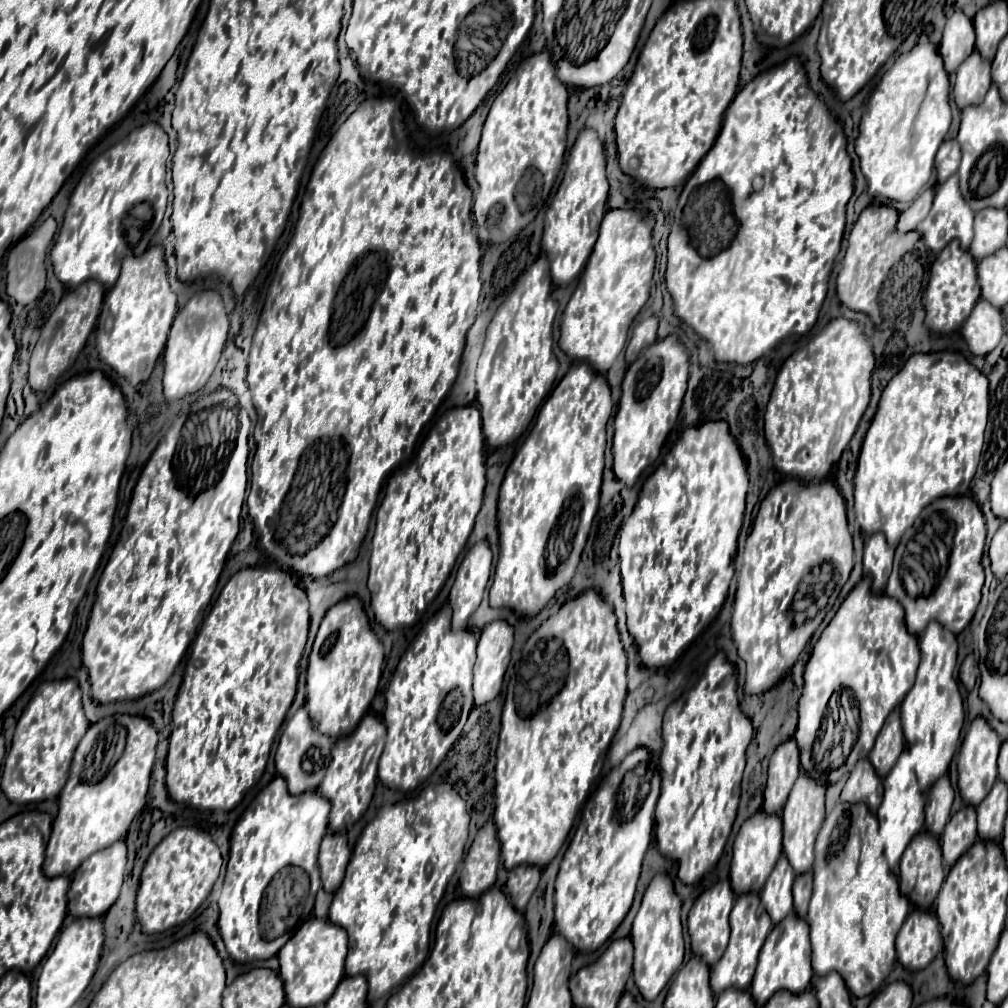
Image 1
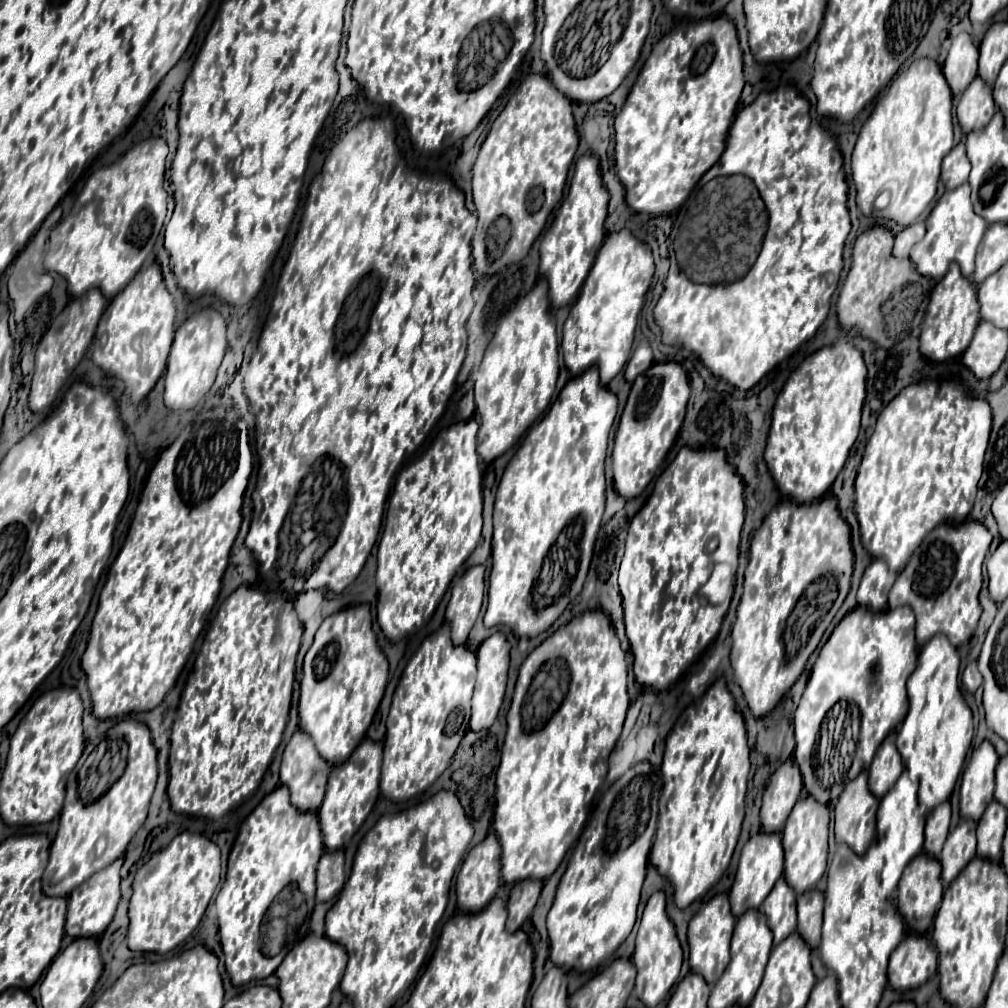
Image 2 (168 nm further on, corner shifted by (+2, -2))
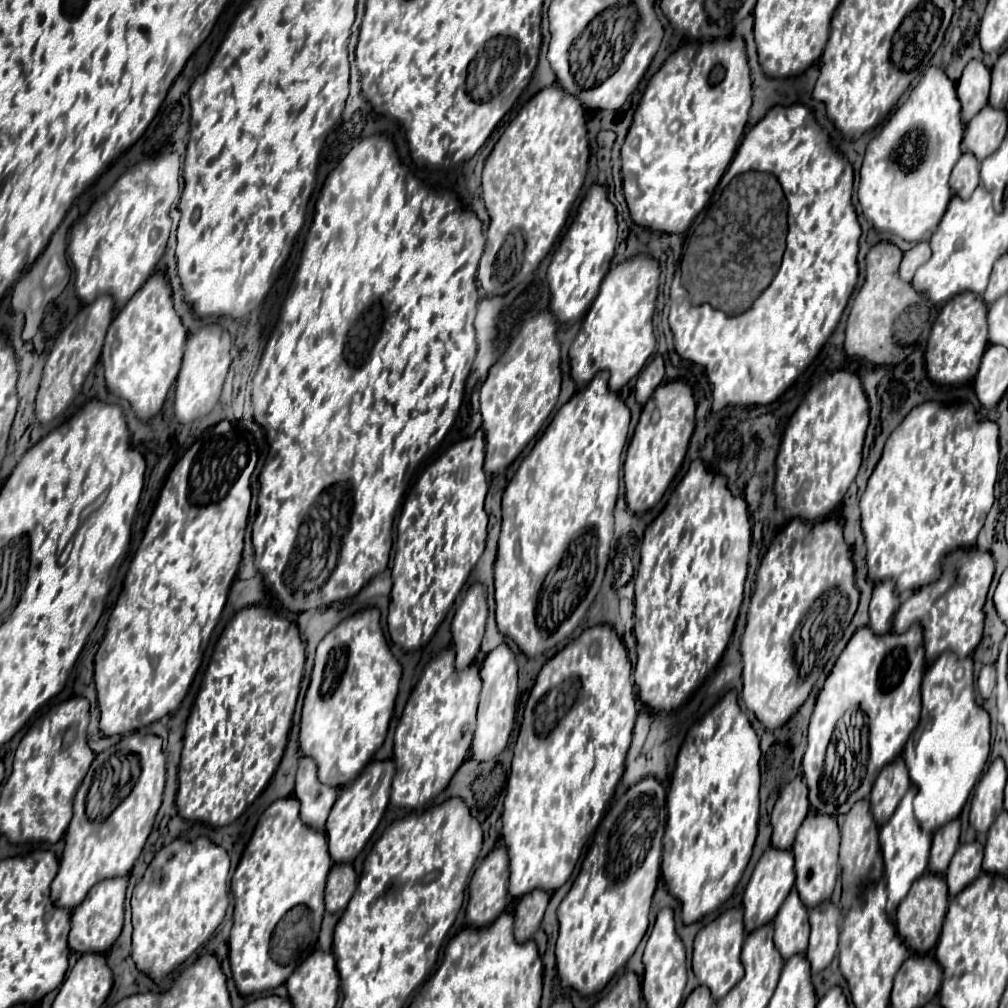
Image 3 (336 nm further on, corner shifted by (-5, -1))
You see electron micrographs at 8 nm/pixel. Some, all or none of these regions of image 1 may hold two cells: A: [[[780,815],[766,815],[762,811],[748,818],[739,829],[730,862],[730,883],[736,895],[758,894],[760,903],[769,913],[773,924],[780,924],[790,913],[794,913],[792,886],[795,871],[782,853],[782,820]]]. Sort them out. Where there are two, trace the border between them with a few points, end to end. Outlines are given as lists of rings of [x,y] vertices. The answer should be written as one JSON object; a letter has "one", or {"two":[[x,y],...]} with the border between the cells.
{"A":{"two":[[782,853],[766,878],[759,894]]}}

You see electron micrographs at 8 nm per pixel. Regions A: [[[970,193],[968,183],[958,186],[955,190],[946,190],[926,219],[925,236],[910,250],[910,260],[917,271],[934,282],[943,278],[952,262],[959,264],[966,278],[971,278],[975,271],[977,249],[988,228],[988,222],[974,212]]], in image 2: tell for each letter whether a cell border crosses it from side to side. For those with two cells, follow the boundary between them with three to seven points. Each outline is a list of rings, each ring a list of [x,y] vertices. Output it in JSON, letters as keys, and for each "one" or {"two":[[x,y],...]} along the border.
{"A":"one"}

